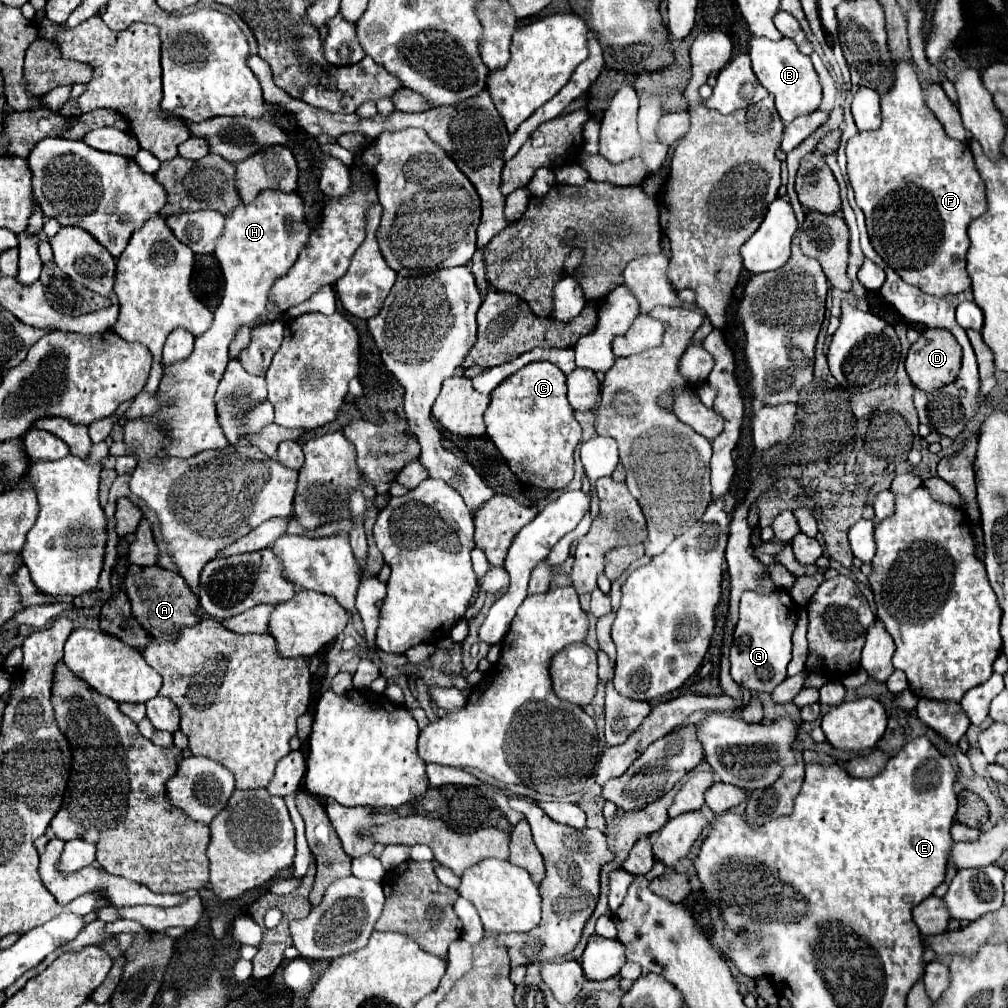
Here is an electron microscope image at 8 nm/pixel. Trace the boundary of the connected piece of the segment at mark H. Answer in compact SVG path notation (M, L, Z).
M266 188L258 192L254 202L240 202L230 210L214 250L224 274L222 302L214 312L212 326L196 338L194 352L166 370L166 376L162 378L162 388L166 390L166 396L174 396L174 404L162 408L154 420L134 420L134 424L124 426L124 442L136 444L134 454L138 458L190 458L202 450L228 446L228 440L218 428L214 406L214 394L228 364L228 346L242 326L256 328L266 322L284 320L284 312L280 316L268 316L270 290L274 282L294 266L294 260L298 260L298 254L306 248L310 234L312 228L306 220L304 200L294 192Z

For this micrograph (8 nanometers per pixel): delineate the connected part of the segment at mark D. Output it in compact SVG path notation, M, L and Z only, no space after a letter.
M924 328L924 332L918 336L918 340L910 346L906 356L906 372L912 380L912 384L920 390L936 390L942 384L948 384L958 376L962 360L962 350L958 348L958 342L948 330L942 328Z

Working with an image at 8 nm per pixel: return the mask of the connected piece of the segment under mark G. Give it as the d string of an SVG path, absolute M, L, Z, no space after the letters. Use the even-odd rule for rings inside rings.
M780 592L742 594L740 620L734 628L734 642L730 646L730 674L736 684L752 692L770 692L786 678L786 666L792 658L790 638L796 626L796 616L798 614L782 602Z

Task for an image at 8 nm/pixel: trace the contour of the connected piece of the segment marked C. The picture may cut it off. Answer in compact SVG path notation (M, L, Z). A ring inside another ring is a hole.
M530 362L498 384L484 422L488 438L522 484L560 490L572 480L572 454L580 444L582 430L566 400L566 376L552 362Z

